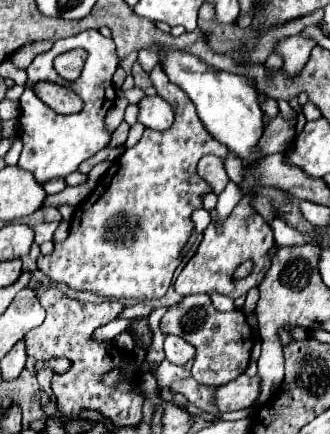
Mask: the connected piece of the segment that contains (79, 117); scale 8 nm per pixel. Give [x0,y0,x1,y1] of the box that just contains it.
[18,30,118,184]

